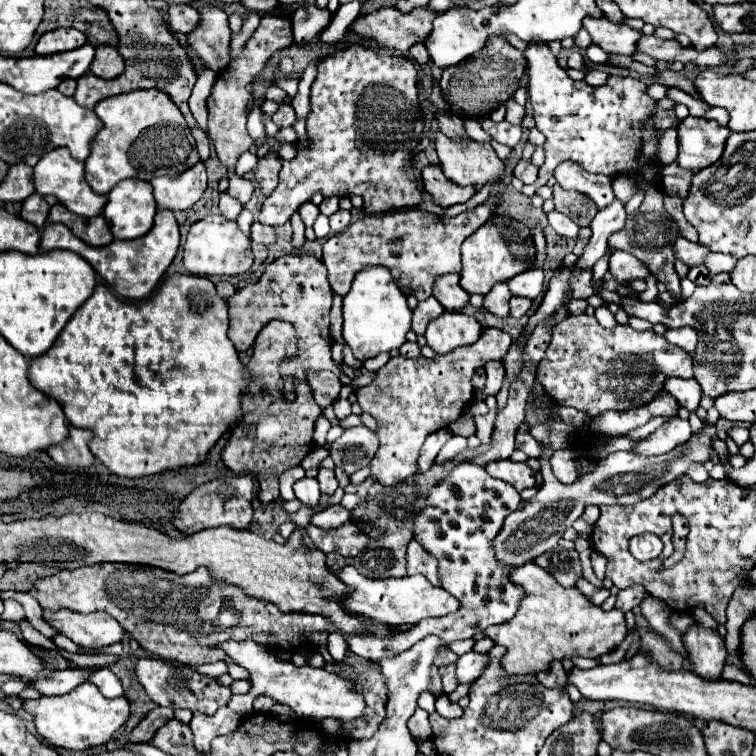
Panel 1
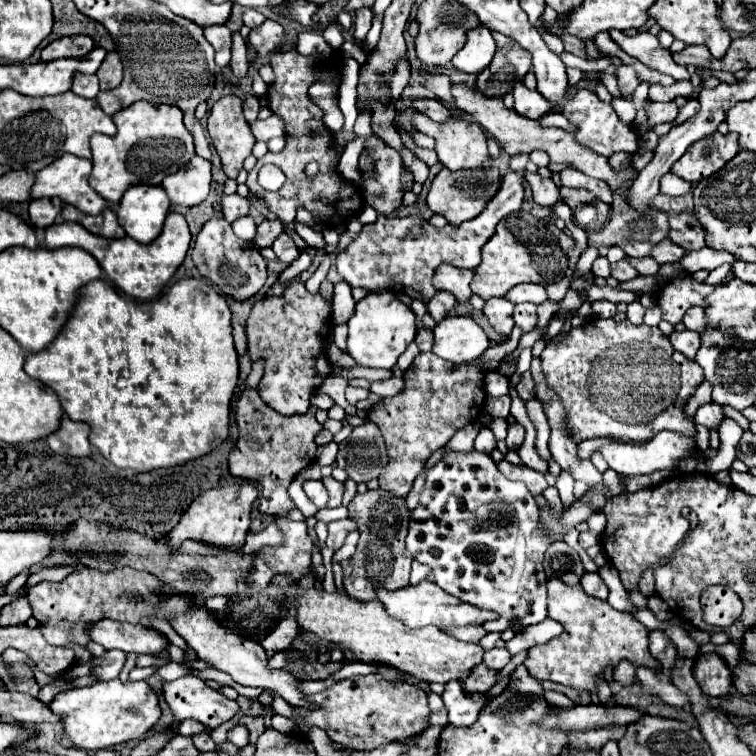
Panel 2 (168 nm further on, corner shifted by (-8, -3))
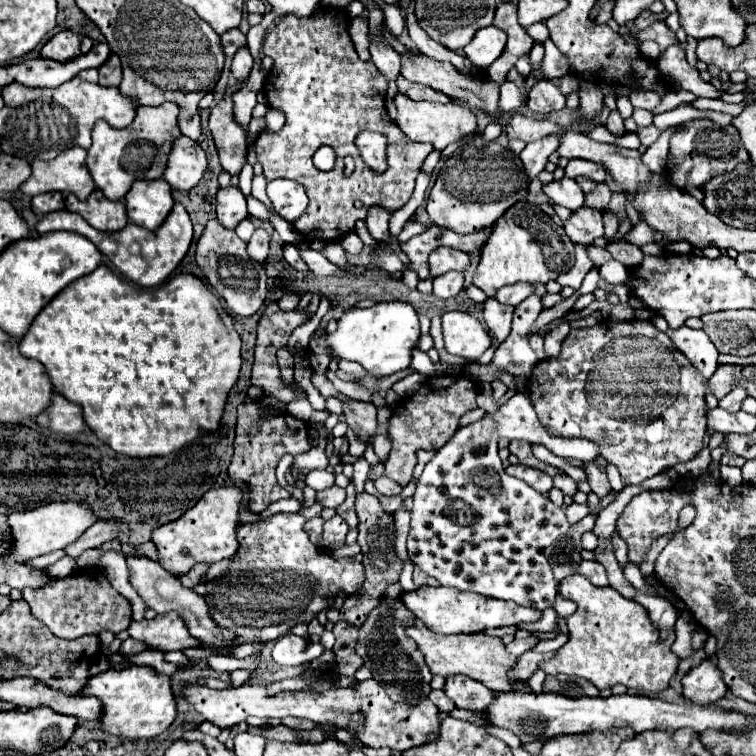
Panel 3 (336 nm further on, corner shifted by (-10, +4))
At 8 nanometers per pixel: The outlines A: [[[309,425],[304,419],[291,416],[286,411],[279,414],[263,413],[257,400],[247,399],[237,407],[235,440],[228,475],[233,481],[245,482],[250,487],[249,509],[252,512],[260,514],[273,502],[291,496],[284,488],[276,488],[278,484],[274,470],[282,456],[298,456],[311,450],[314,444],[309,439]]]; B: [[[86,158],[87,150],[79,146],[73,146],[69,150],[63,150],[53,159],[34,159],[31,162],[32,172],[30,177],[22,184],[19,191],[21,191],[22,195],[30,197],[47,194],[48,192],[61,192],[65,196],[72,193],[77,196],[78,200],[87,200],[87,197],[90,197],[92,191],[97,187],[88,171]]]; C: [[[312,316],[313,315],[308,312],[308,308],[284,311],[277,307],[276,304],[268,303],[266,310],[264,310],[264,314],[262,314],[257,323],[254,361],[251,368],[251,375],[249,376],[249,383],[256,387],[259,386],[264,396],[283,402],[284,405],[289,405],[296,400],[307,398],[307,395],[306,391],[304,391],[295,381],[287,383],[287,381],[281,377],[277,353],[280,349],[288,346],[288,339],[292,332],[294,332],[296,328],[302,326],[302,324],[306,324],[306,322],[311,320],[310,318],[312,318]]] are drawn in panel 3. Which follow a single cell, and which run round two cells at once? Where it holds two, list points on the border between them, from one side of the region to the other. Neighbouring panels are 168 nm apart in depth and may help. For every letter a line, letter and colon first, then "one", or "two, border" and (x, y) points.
A: one
B: one
C: one

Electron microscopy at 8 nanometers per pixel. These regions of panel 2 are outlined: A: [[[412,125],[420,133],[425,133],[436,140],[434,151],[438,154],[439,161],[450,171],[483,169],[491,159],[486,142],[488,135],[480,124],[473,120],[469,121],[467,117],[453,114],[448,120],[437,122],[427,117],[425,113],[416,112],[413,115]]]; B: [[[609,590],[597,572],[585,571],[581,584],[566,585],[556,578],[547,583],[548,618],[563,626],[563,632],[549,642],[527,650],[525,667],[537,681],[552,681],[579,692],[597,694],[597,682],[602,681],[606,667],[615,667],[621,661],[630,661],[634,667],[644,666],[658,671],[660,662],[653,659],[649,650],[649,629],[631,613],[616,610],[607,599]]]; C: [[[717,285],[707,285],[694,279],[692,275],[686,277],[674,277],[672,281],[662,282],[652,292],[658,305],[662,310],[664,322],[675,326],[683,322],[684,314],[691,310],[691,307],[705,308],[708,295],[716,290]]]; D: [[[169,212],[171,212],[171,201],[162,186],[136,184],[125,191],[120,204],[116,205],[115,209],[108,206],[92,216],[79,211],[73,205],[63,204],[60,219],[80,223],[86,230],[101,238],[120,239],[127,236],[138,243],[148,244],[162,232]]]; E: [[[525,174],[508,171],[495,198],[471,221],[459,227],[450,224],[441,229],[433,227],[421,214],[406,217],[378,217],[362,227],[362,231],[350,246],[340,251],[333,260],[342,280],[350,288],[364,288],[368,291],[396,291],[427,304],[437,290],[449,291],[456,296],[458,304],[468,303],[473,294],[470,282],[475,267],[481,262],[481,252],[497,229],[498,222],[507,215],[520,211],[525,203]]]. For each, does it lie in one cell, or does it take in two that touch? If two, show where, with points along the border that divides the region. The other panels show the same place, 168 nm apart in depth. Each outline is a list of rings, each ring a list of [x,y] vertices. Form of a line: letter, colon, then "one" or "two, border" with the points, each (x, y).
A: one
B: two, border (581, 584), (580, 586), (587, 594), (606, 600)
C: one
D: two, border (115, 208), (116, 218), (127, 235)
E: two, border (473, 270), (442, 262), (435, 269), (432, 278), (432, 284), (437, 289)

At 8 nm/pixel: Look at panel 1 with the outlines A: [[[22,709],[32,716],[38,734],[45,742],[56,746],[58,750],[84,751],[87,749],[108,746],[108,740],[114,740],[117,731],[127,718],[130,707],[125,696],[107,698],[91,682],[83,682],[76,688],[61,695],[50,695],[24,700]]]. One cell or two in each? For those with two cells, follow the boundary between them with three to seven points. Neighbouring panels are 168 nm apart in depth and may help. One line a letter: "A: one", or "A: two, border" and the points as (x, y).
A: one

